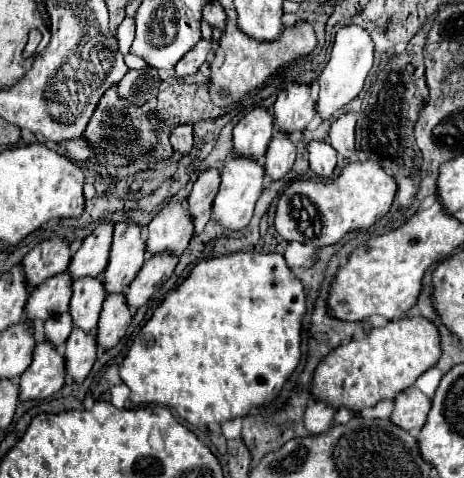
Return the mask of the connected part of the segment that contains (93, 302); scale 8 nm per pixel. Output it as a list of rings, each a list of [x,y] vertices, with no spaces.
[[[81,277],[81,281],[73,283],[73,297],[69,305],[69,313],[73,317],[73,327],[91,333],[97,327],[101,305],[107,297],[107,291],[101,279]]]

